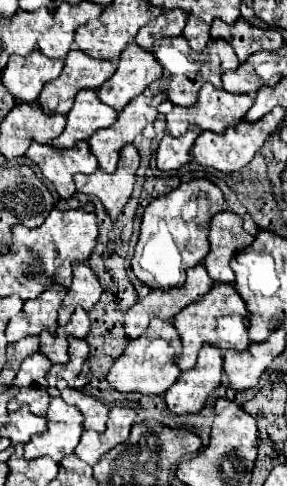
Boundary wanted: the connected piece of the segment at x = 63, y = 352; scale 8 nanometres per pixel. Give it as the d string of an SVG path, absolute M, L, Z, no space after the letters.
M43 331L39 335L39 351L53 363L53 365L65 365L67 363L67 339L59 335L51 335L49 331Z

